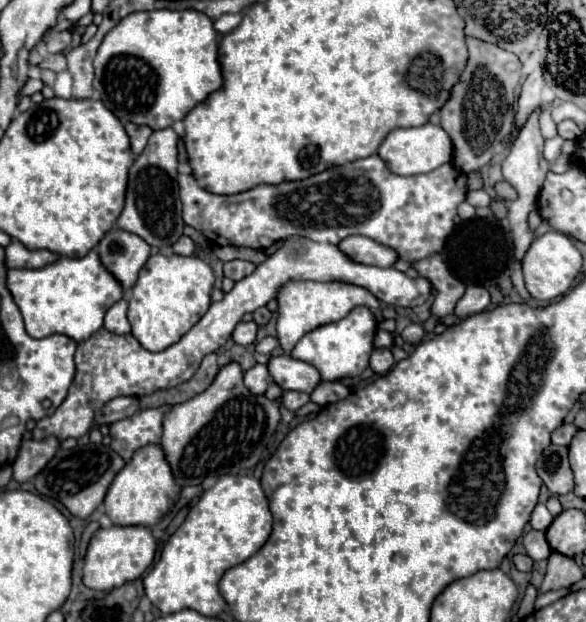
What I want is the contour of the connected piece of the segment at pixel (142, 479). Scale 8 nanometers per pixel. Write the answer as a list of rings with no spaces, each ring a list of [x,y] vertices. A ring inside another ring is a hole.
[[[147,446],[137,450],[115,476],[105,496],[105,514],[115,526],[153,526],[177,502],[177,494],[179,488],[171,476],[171,468],[167,468],[167,460],[163,460],[163,450],[159,446]]]

